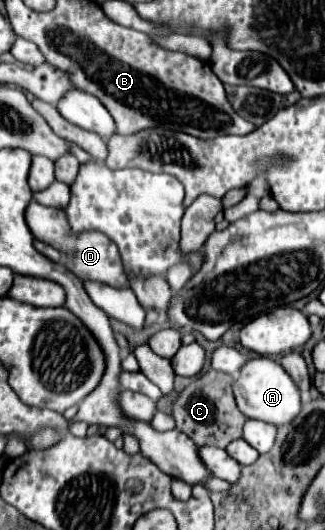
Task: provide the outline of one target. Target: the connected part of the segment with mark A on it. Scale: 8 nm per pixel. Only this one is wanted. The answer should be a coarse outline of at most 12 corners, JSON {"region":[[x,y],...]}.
{"region":[[269,357],[233,385],[239,411],[279,427],[301,413],[299,387]]}

